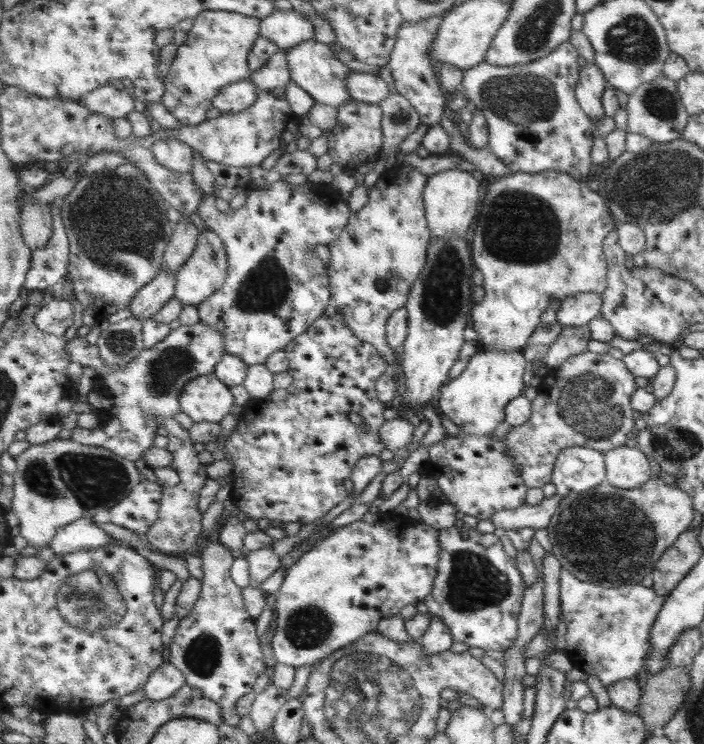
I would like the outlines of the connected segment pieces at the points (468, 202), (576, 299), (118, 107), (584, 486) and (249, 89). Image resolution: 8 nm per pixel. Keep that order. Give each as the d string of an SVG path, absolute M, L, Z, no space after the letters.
M447 169L431 175L424 190L426 217L433 238L463 237L478 218L479 200L482 200L481 180L473 172L459 169Z
M579 293L562 300L557 322L563 327L587 326L600 313L601 297L597 293Z
M109 84L88 92L80 100L95 114L115 120L127 118L131 112L135 111L133 97L127 89L119 90Z
M573 446L559 454L552 474L556 492L563 497L584 493L607 481L604 454L591 447Z
M249 78L223 88L221 94L216 96L213 107L221 114L239 113L255 106L259 98L261 88L254 80Z

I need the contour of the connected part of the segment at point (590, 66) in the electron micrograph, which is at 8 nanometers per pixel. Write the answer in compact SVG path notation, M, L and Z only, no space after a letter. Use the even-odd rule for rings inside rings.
M587 61L585 67L580 67L576 97L583 111L593 119L594 123L603 117L600 98L606 85L606 80L593 62Z

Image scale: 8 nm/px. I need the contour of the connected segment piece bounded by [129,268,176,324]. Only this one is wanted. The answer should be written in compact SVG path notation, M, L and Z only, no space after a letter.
M165 268L133 297L129 310L143 324L147 320L153 320L153 316L175 297L175 293L176 277Z

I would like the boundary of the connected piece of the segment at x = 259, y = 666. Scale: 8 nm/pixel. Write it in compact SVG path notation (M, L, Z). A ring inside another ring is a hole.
M218 539L207 541L204 547L200 547L198 553L203 559L204 568L201 596L195 603L191 615L179 622L175 630L169 647L169 662L183 671L187 685L202 690L207 698L221 706L225 723L239 727L241 716L235 710L239 698L249 694L257 682L257 676L261 672L269 672L269 669L263 662L263 650L261 650L261 642L257 636L255 619L245 608L243 588L239 587L232 577L232 566L236 559L234 552L219 542Z

